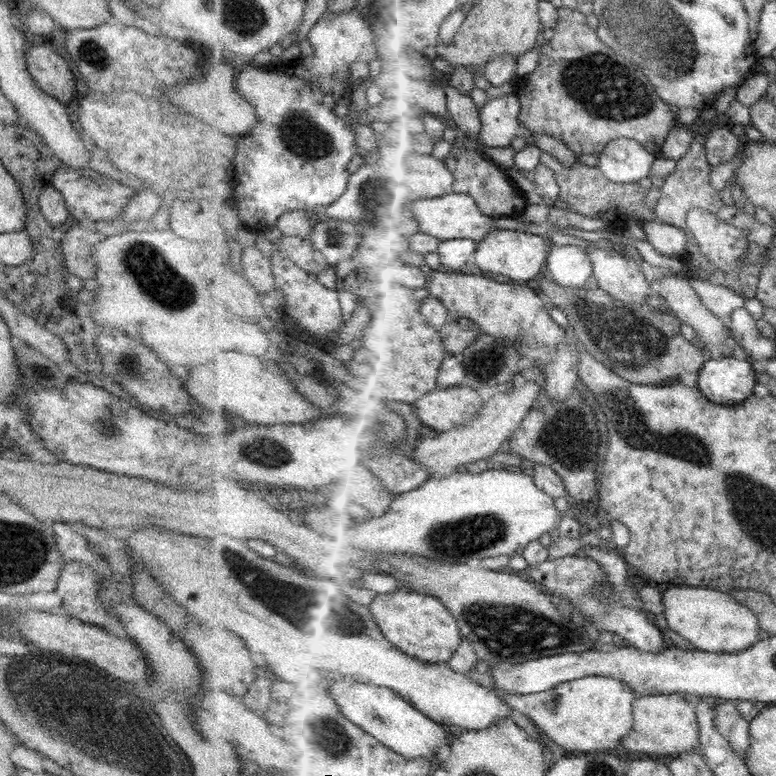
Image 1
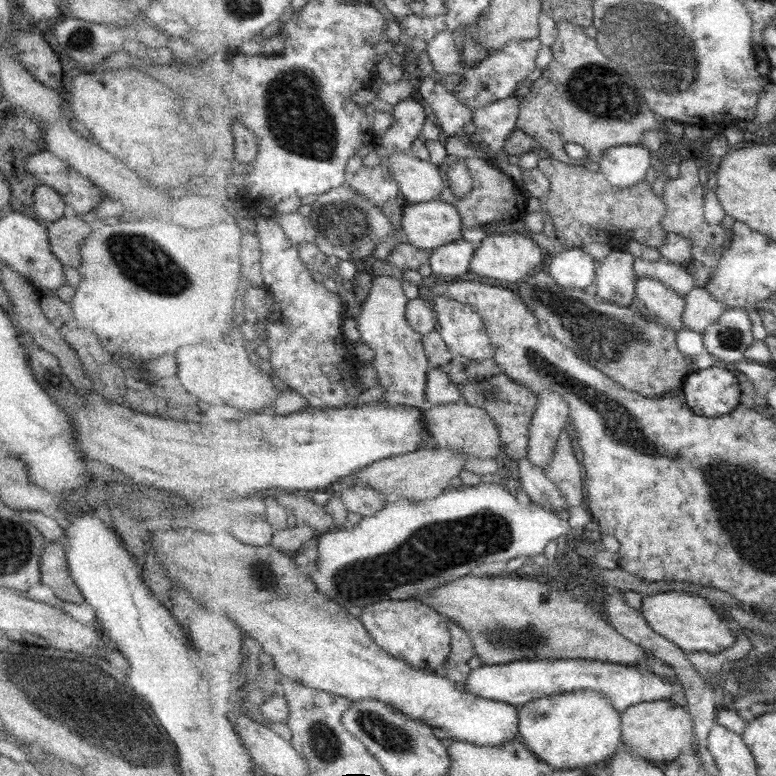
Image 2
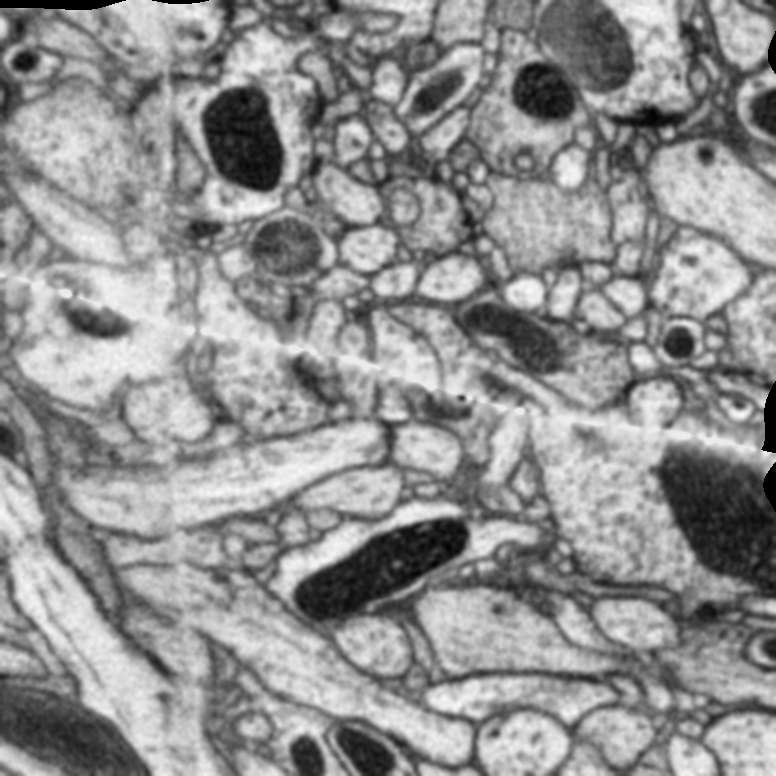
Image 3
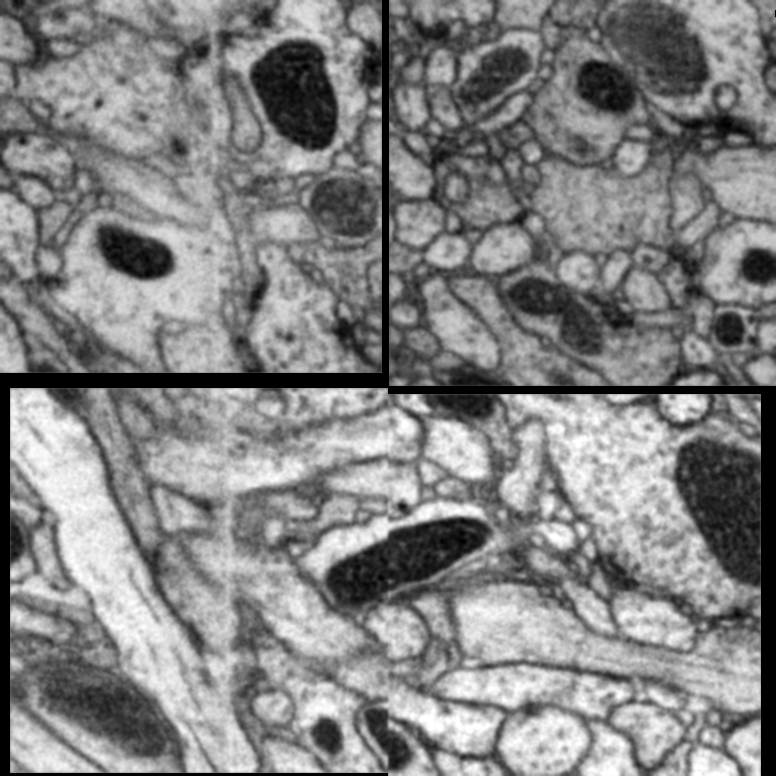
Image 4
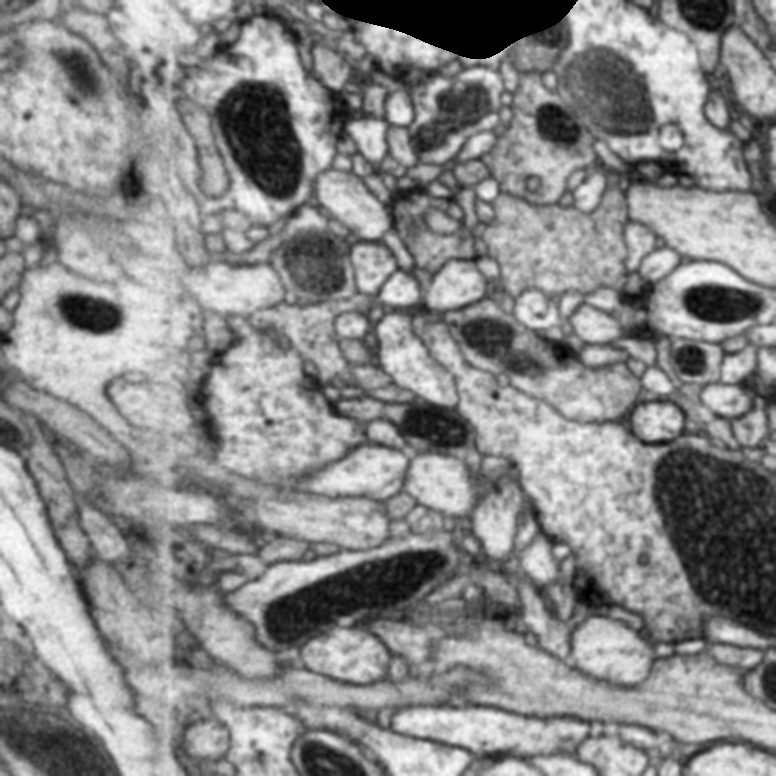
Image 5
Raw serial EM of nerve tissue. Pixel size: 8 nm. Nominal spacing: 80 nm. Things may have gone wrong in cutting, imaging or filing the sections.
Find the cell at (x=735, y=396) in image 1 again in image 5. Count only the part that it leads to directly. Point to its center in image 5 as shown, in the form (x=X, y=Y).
(x=659, y=422)

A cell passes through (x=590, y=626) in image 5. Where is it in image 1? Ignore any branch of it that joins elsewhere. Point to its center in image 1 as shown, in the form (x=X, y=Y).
(x=713, y=621)

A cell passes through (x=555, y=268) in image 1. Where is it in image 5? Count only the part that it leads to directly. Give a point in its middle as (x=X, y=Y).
(x=535, y=309)

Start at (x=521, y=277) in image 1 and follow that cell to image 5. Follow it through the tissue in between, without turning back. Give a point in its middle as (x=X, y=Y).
(x=459, y=284)

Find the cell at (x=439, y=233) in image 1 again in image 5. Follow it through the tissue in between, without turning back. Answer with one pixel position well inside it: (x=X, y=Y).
(x=373, y=263)

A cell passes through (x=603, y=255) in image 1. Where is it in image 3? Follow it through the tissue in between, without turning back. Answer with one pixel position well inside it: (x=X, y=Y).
(x=564, y=299)

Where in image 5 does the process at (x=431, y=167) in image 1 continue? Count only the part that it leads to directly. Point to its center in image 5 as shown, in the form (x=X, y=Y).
(x=345, y=195)

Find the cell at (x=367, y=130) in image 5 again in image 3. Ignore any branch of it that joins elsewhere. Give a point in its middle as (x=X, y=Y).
(x=354, y=140)

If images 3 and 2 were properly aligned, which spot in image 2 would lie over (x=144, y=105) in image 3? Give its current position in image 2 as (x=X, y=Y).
(x=196, y=80)

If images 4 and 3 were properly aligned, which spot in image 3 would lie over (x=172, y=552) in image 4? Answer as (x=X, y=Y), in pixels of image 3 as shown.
(x=122, y=588)

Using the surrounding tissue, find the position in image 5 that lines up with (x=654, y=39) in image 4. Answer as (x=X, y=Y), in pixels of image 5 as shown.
(x=601, y=80)

